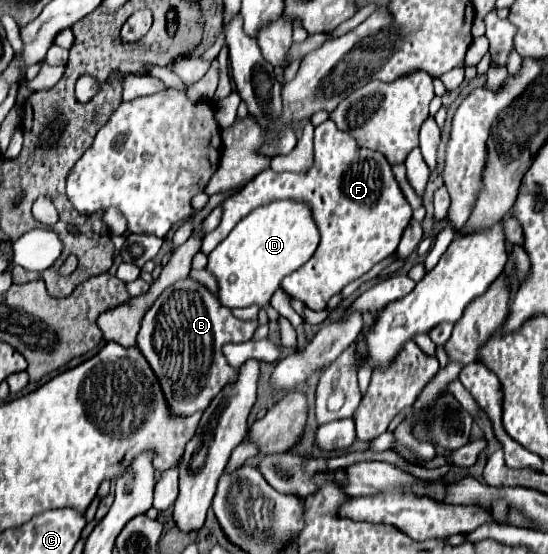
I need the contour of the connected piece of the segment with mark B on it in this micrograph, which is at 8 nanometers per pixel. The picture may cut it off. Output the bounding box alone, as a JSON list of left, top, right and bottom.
[136,279,258,417]

